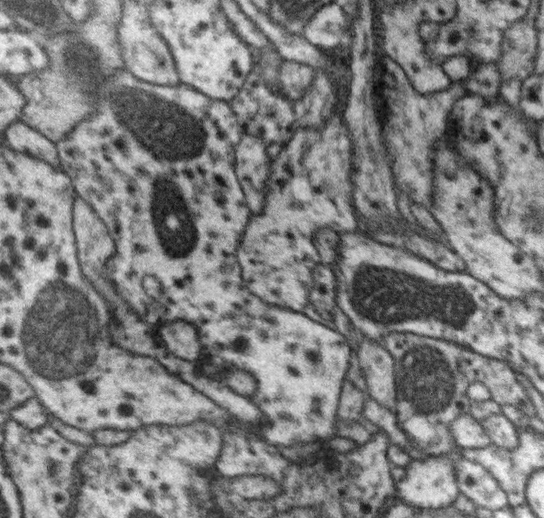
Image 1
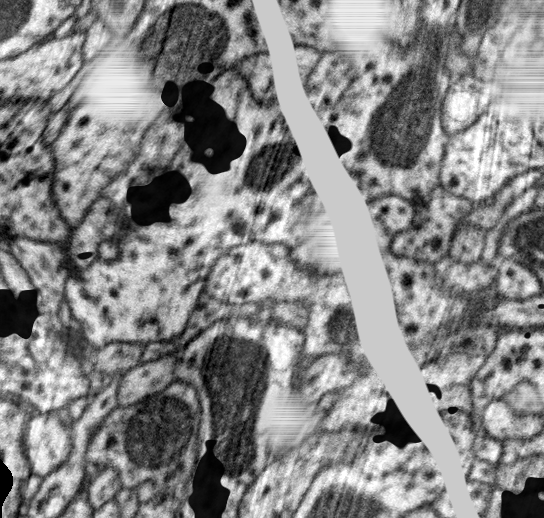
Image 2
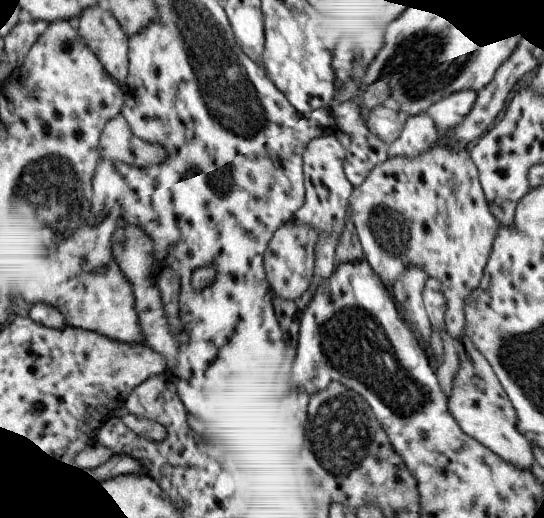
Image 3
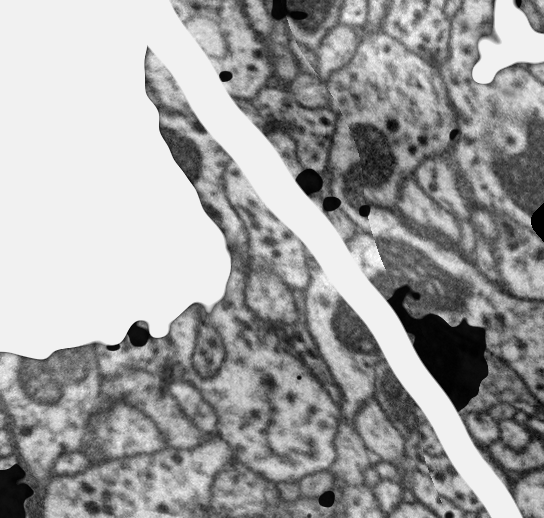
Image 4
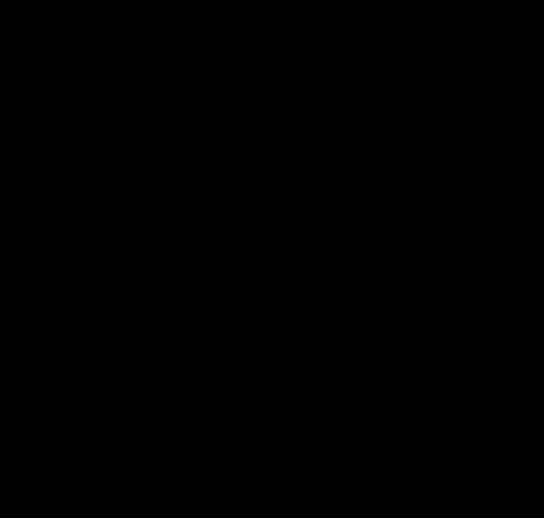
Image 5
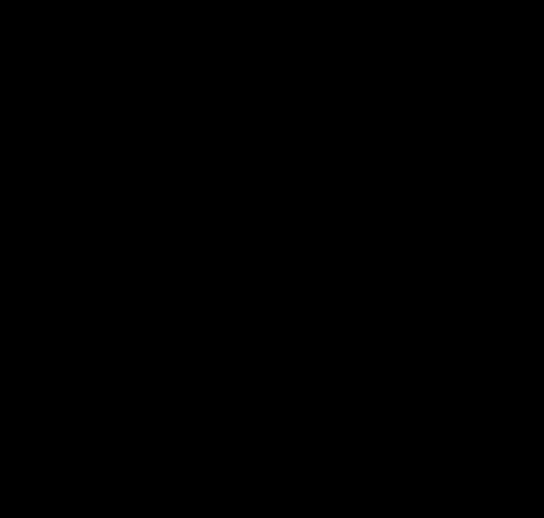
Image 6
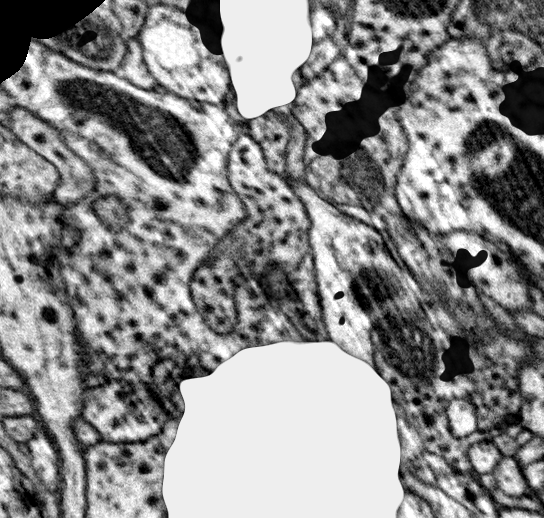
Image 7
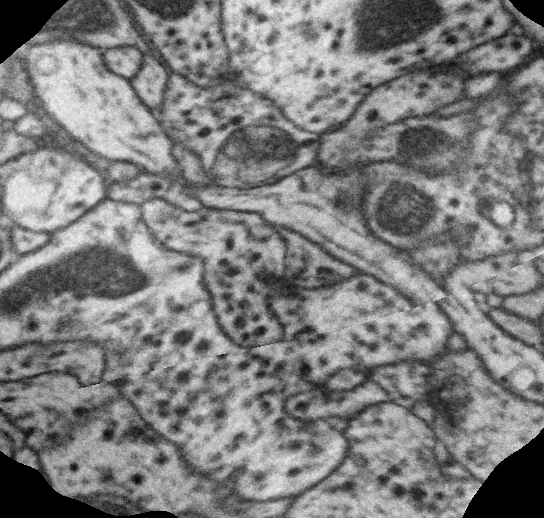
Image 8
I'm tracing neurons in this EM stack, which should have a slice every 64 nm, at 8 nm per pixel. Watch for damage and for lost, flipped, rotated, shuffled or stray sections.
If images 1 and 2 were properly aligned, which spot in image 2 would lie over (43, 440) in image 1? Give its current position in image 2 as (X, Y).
(66, 69)

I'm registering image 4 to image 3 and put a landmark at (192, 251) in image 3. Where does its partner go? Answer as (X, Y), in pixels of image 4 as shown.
(184, 343)

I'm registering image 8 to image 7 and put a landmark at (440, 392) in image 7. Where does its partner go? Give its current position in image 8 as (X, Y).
(461, 212)

